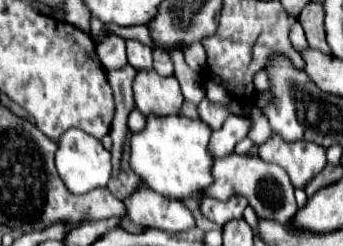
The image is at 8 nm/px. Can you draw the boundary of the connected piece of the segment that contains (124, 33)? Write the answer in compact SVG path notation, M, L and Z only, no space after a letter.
M107 24L107 31L111 35L117 35L123 39L138 39L142 41L144 45L152 47L154 49L154 41L152 41L152 35L150 35L150 29L146 25L137 25L130 27L121 27L115 24Z

